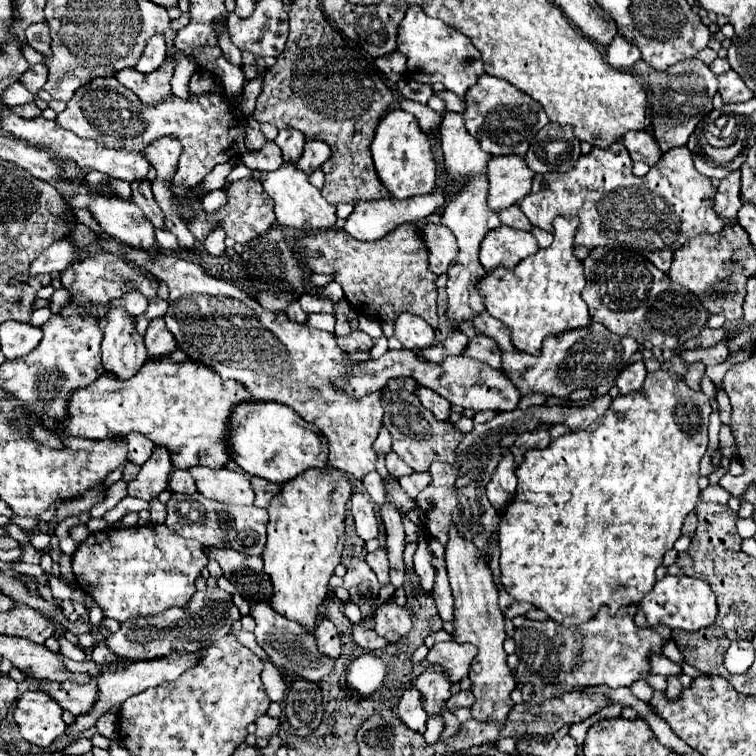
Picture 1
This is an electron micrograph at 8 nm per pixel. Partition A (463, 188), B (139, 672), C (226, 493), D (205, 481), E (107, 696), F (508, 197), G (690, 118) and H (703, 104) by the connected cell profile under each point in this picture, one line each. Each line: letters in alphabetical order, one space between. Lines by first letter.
A
B E
C D
F
G H

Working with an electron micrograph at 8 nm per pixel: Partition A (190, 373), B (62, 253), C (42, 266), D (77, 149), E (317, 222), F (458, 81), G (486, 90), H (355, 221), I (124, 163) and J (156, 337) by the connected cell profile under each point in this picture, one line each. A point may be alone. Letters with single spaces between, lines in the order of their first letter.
A
B C
D I
E
F
G
H
J

